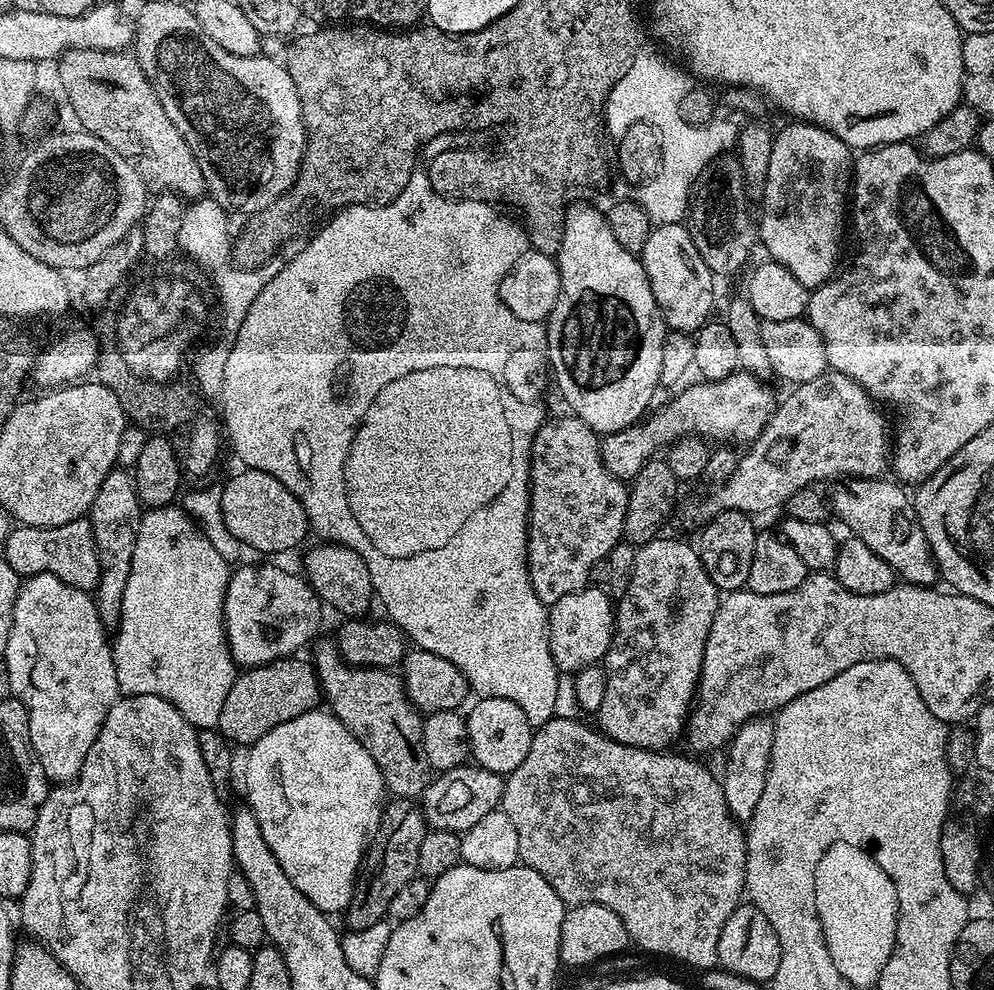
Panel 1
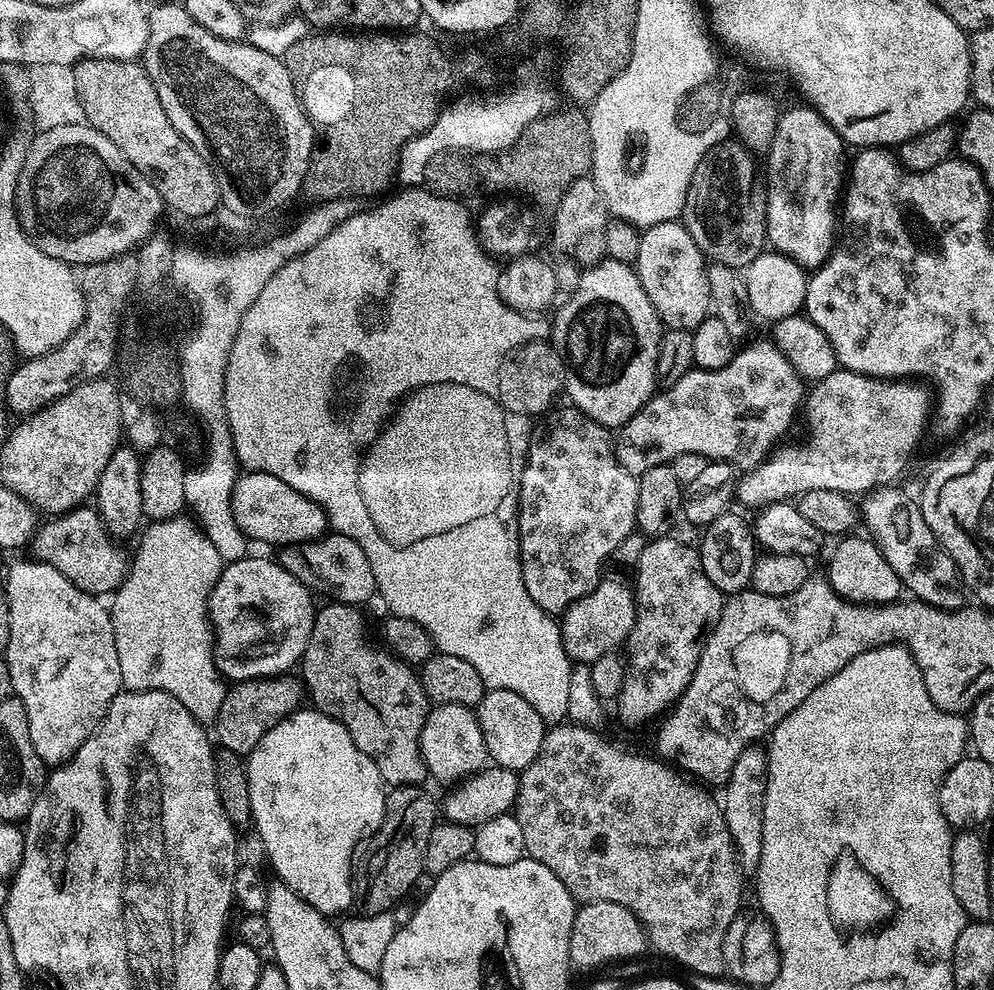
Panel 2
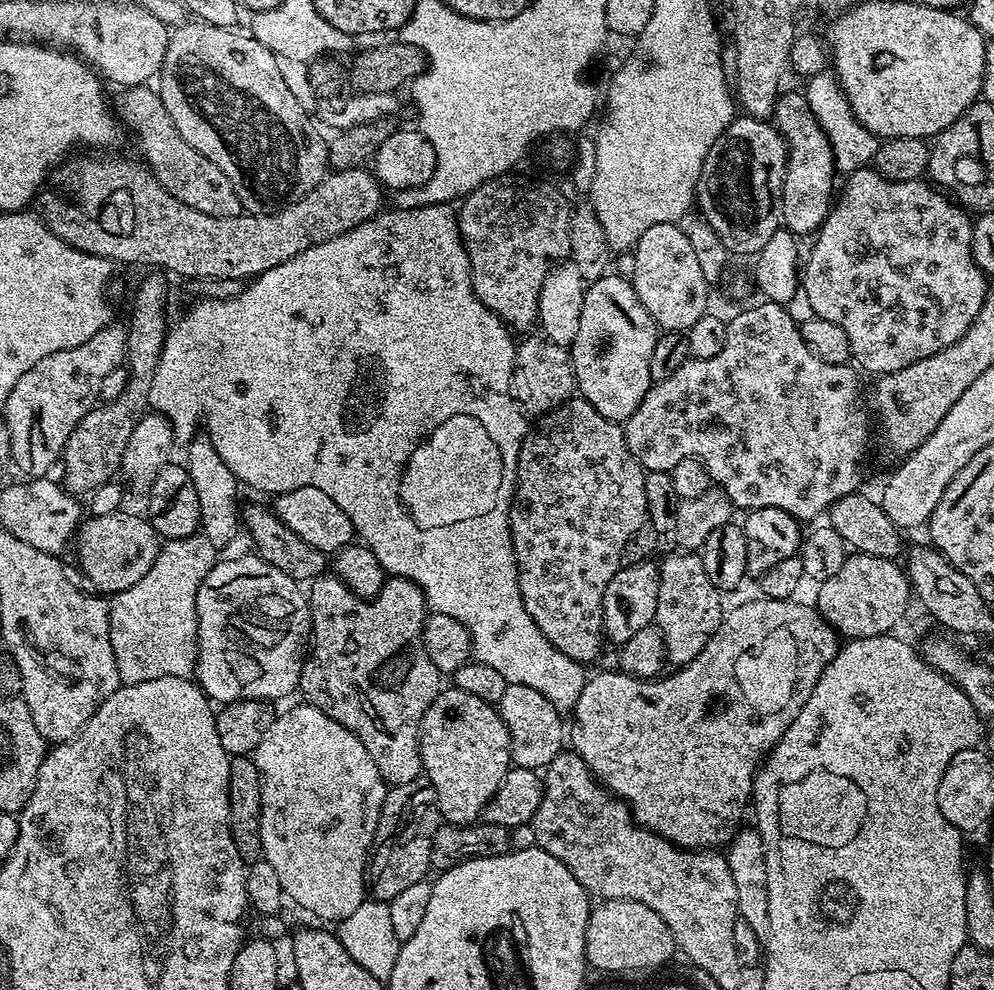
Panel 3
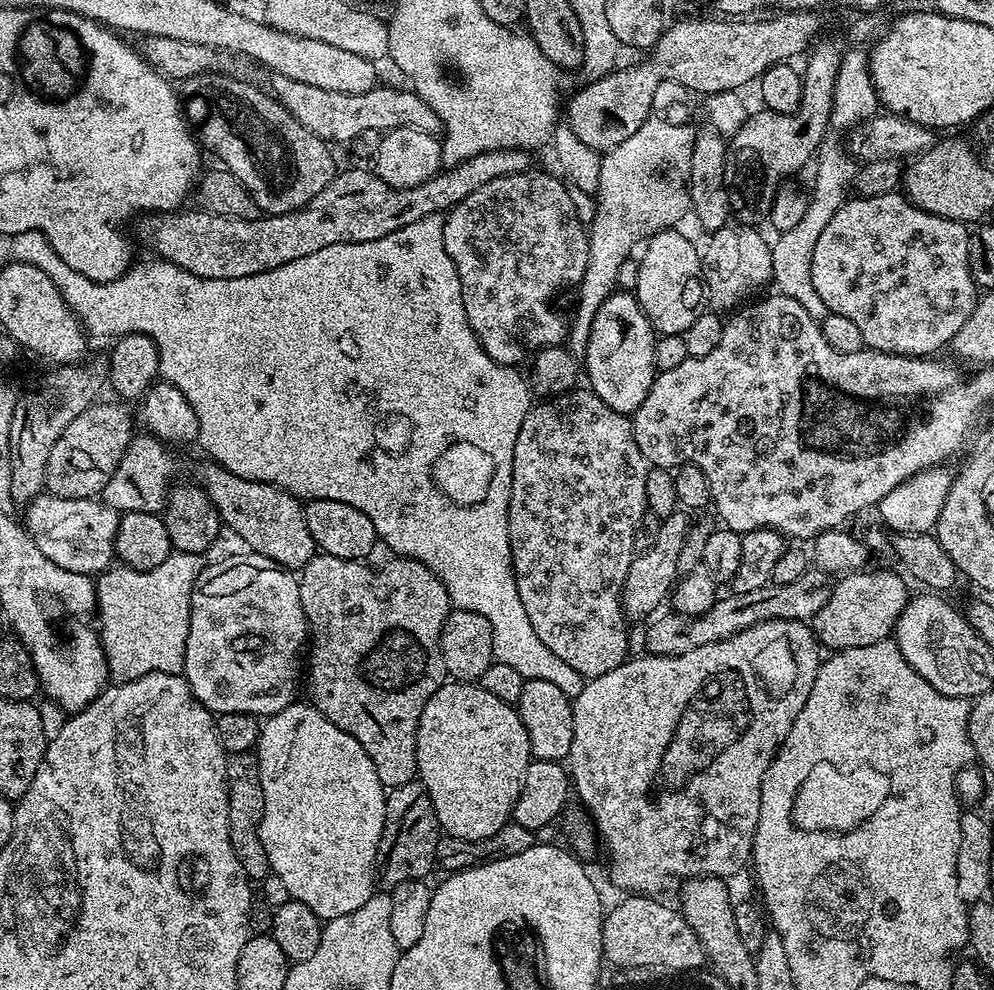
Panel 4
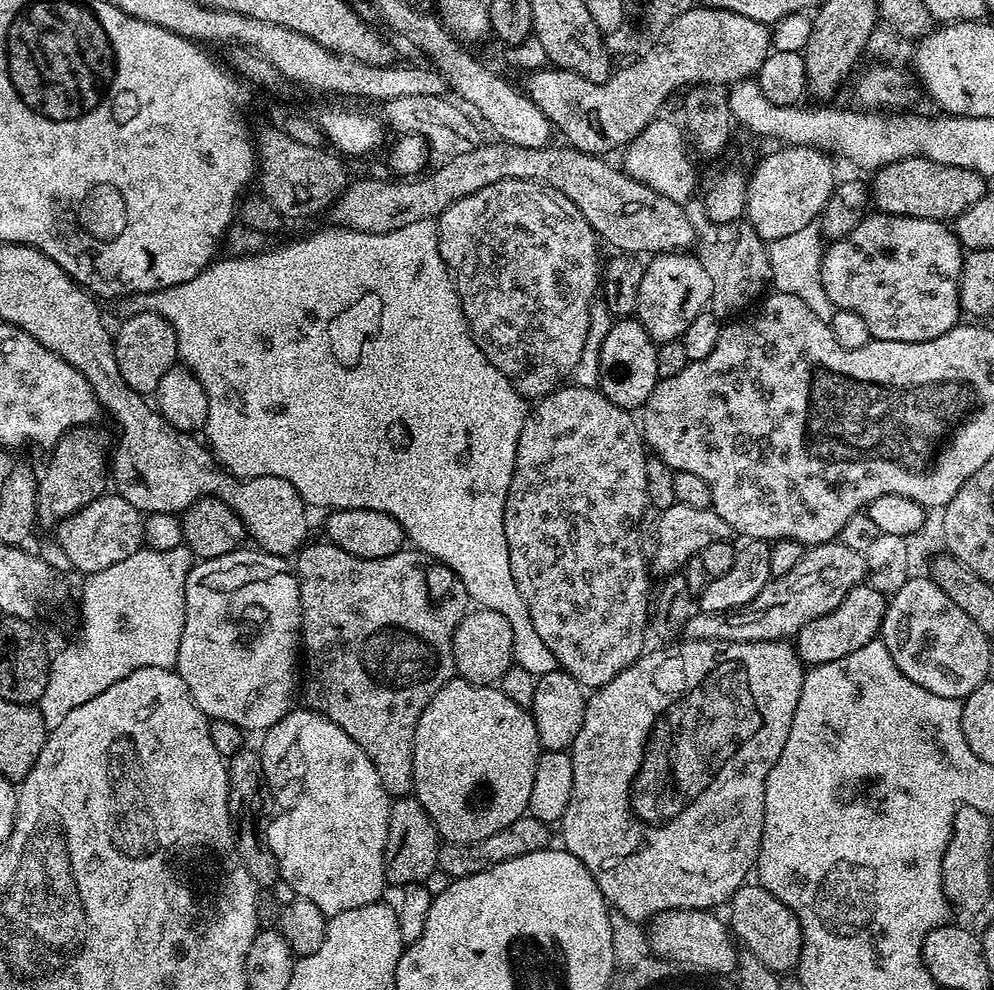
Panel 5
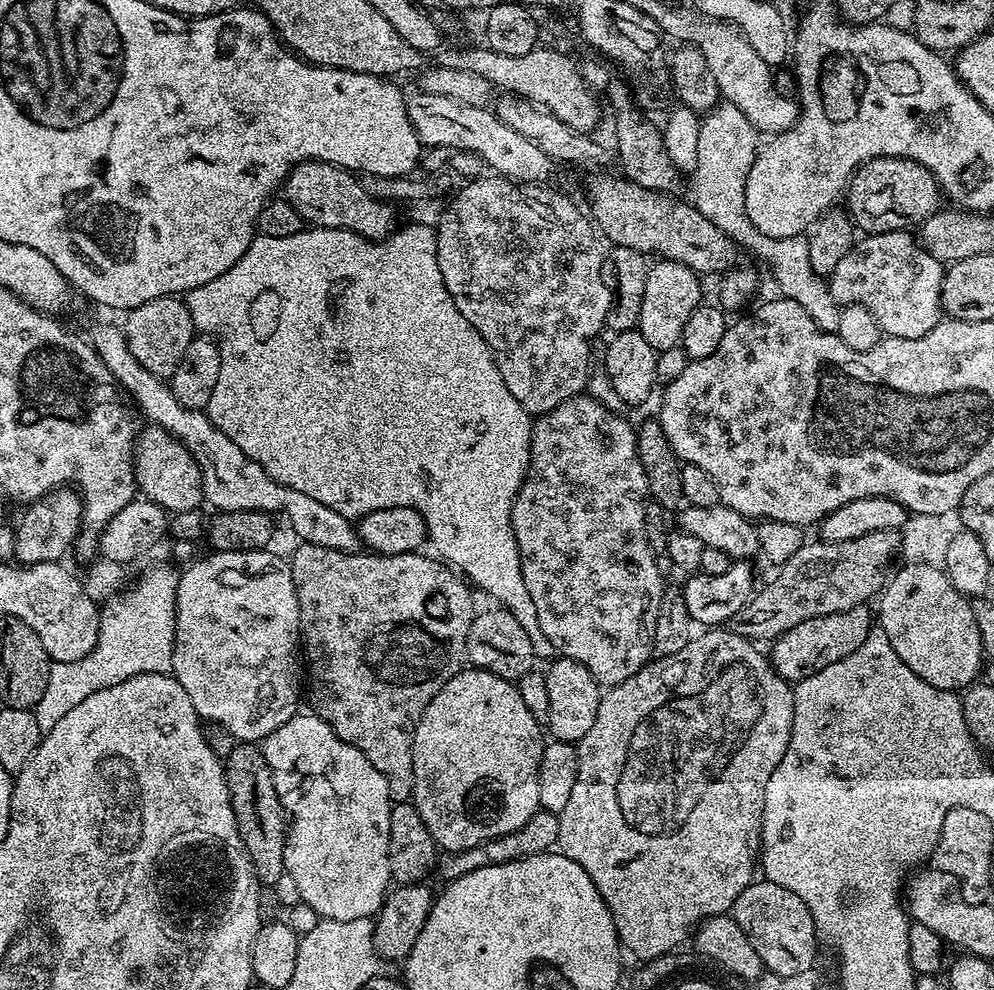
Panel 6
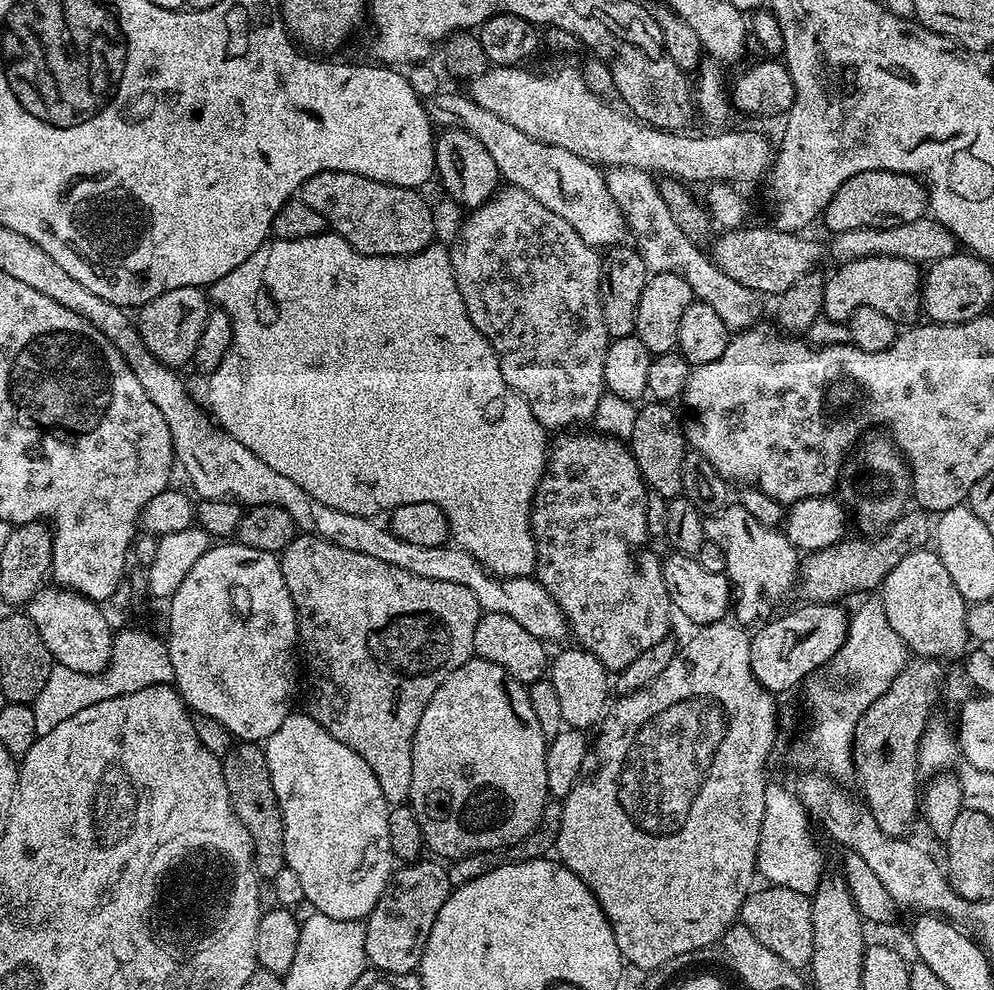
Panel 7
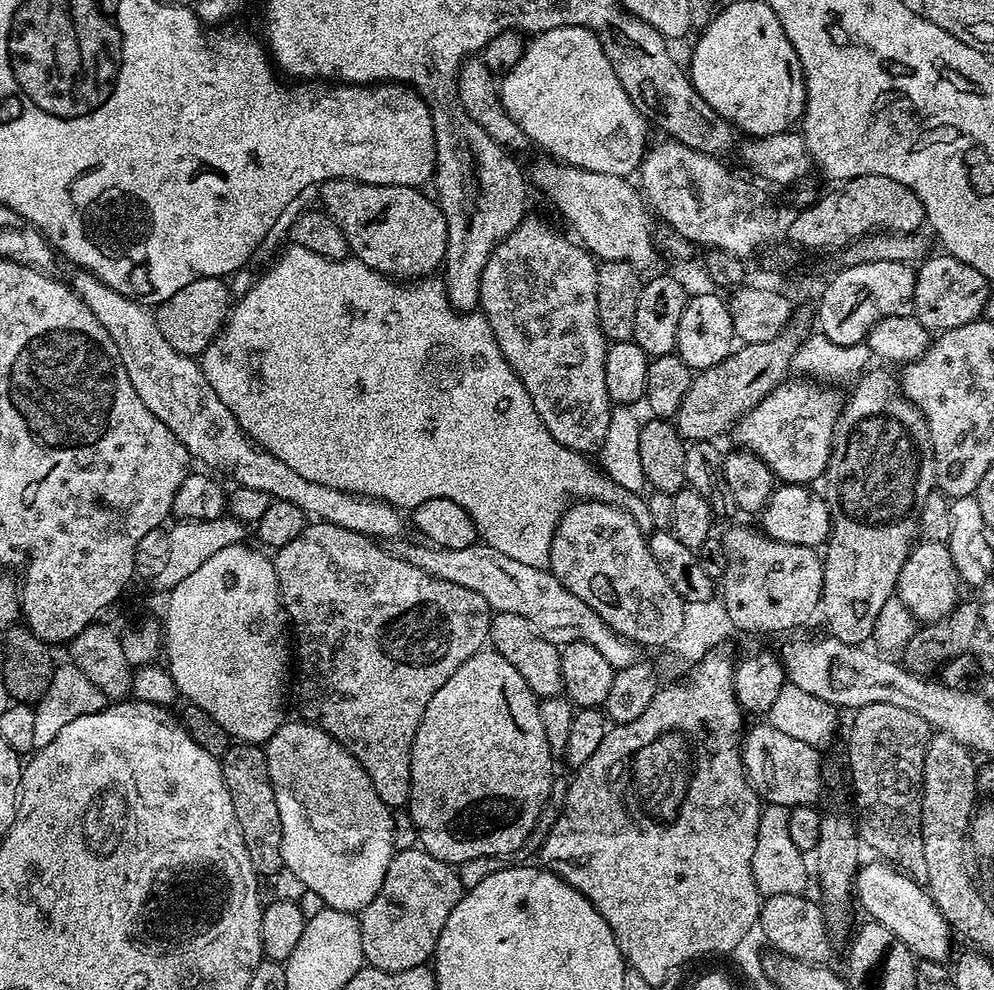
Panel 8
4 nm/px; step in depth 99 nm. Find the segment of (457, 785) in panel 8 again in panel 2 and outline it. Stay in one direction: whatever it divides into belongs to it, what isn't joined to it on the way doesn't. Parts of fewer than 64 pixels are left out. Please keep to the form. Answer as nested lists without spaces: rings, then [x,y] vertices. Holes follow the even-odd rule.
[[[438,704],[429,711],[420,735],[420,753],[429,777],[448,786],[464,782],[489,763],[488,746],[475,711],[467,704]]]

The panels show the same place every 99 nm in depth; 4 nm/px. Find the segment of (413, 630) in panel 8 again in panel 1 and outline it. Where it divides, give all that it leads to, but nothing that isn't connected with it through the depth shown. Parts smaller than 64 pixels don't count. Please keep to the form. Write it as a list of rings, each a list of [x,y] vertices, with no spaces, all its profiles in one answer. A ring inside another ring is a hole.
[[[330,639],[324,640],[320,645],[317,643],[316,660],[314,667],[316,677],[320,680],[320,690],[323,699],[328,700],[327,707],[332,715],[339,718],[349,730],[362,742],[366,754],[374,758],[378,770],[384,779],[385,789],[396,798],[420,798],[423,797],[428,785],[434,779],[434,770],[426,758],[424,749],[424,721],[421,713],[417,712],[412,705],[412,701],[406,695],[403,679],[399,675],[395,676],[395,671],[386,668],[354,668],[347,664],[336,649],[335,643]]]

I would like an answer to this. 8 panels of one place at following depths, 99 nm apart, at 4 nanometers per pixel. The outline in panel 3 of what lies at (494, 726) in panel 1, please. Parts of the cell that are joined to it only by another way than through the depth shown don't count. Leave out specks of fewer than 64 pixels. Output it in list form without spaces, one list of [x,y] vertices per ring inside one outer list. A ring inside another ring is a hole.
[[[508,684],[506,694],[502,694],[498,711],[512,743],[512,763],[517,768],[543,770],[548,763],[566,748],[565,717],[544,694],[530,686]]]

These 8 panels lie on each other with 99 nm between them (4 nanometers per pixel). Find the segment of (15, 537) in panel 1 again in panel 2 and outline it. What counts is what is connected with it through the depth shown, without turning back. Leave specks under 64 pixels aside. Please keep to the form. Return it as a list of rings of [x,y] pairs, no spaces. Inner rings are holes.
[[[81,506],[70,512],[53,515],[45,524],[43,521],[30,541],[30,549],[35,559],[54,566],[54,570],[70,578],[78,590],[104,598],[115,593],[128,576],[130,556],[124,553],[120,544],[123,543],[108,531],[95,507]]]

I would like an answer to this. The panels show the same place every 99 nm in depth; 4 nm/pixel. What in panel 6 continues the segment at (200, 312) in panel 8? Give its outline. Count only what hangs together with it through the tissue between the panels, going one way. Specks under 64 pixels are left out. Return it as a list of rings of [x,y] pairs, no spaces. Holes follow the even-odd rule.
[[[163,296],[131,309],[125,316],[128,317],[122,323],[122,331],[130,346],[130,354],[134,354],[150,374],[171,378],[194,339],[192,315],[187,303],[180,296]]]

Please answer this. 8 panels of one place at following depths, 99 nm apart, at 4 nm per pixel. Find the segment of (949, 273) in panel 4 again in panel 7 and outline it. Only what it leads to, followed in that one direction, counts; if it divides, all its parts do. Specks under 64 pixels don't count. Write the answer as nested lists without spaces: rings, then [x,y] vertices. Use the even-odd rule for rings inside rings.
[[[871,256],[861,260],[851,260],[848,264],[840,264],[833,276],[829,275],[824,282],[824,310],[823,315],[829,316],[831,320],[847,321],[862,306],[874,306],[886,318],[897,322],[903,320],[915,321],[922,312],[922,272],[915,264],[902,258],[893,256]]]

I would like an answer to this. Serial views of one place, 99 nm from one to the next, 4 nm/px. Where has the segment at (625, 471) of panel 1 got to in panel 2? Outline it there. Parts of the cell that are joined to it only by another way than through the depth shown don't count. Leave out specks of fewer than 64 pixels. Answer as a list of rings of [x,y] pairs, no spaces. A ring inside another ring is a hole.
[[[771,339],[756,340],[749,348],[741,347],[737,351],[736,356],[729,364],[722,366],[718,370],[706,370],[705,368],[696,368],[686,373],[679,382],[674,382],[674,386],[657,391],[642,406],[642,410],[638,410],[638,414],[634,414],[634,418],[630,418],[630,422],[626,422],[615,433],[614,443],[616,446],[616,457],[618,462],[631,476],[639,478],[642,474],[646,474],[646,470],[654,470],[654,466],[662,466],[663,464],[671,464],[674,458],[678,458],[682,454],[698,454],[704,456],[710,462],[723,462],[732,465],[737,470],[751,470],[759,467],[769,456],[772,455],[774,449],[781,443],[779,441],[792,428],[792,423],[796,420],[796,411],[801,411],[802,405],[806,400],[805,381],[794,370],[794,366],[784,356],[779,345]]]

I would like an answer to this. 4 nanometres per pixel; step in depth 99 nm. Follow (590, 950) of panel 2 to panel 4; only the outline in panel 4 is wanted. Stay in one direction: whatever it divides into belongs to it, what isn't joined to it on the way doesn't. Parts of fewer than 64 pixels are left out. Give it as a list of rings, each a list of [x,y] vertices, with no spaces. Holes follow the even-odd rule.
[[[628,894],[621,904],[607,909],[602,930],[604,960],[620,968],[665,968],[668,972],[688,972],[691,968],[705,967],[706,957],[698,934],[690,928],[679,907],[663,904],[663,899],[643,894]]]

